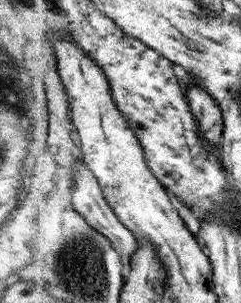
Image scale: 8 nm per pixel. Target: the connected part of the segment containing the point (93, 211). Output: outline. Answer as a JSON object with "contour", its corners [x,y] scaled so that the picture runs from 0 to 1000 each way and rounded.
{"contour":[[[336,505],[332,518],[336,528],[324,538],[324,578],[315,587],[315,630],[295,653],[299,680],[365,723],[394,759],[440,772],[461,789],[469,812],[506,842],[510,865],[523,868],[523,891],[535,898],[552,842],[568,832],[581,809],[573,805],[577,782],[494,719],[477,690],[452,673],[411,587],[369,554],[361,528],[353,528]]]}

